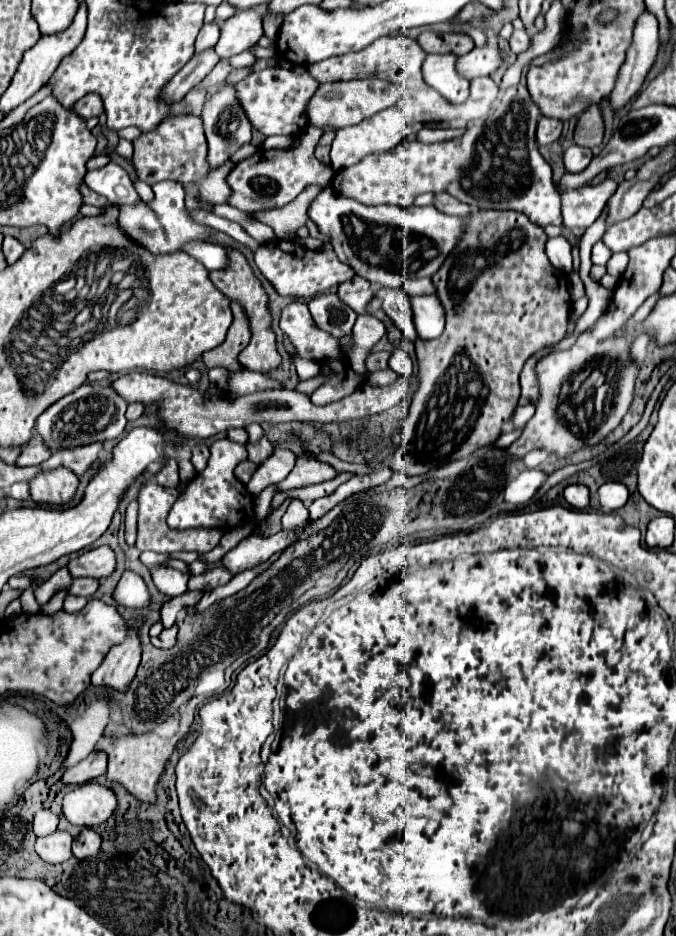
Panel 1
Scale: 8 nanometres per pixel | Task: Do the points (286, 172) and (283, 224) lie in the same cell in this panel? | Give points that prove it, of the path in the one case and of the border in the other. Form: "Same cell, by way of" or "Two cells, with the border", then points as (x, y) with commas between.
Two cells, with the border (255, 213), (282, 208), (282, 206), (286, 206), (286, 204), (295, 200), (311, 185), (319, 185), (323, 189)

